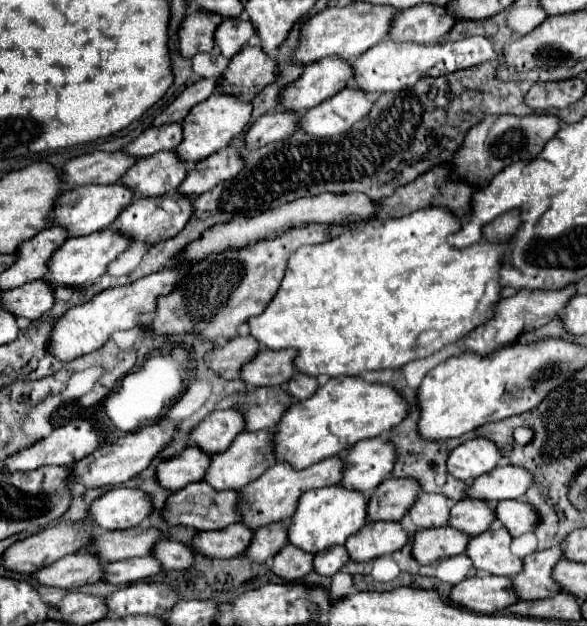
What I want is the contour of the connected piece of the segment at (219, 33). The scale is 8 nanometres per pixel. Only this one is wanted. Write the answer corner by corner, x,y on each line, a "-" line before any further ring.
224,19
214,33
214,41
224,57
234,57
250,39
254,37
254,27
248,19

